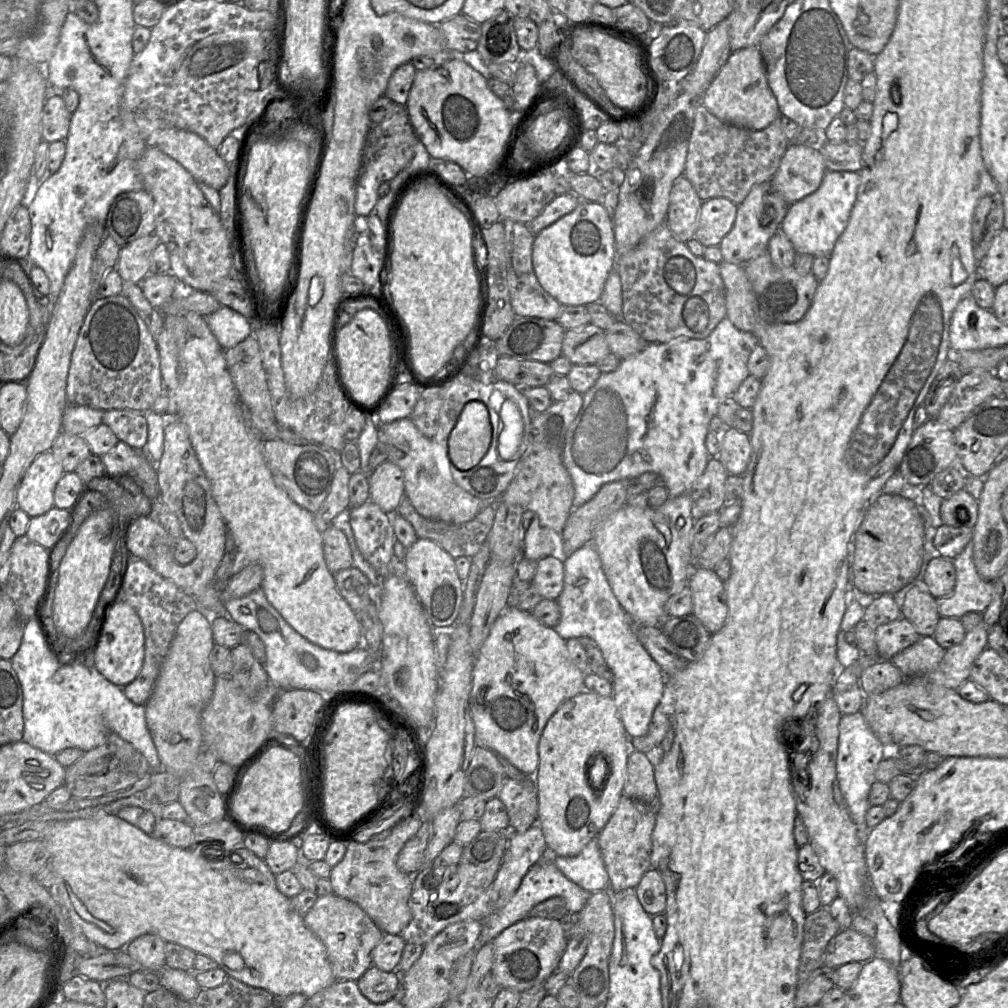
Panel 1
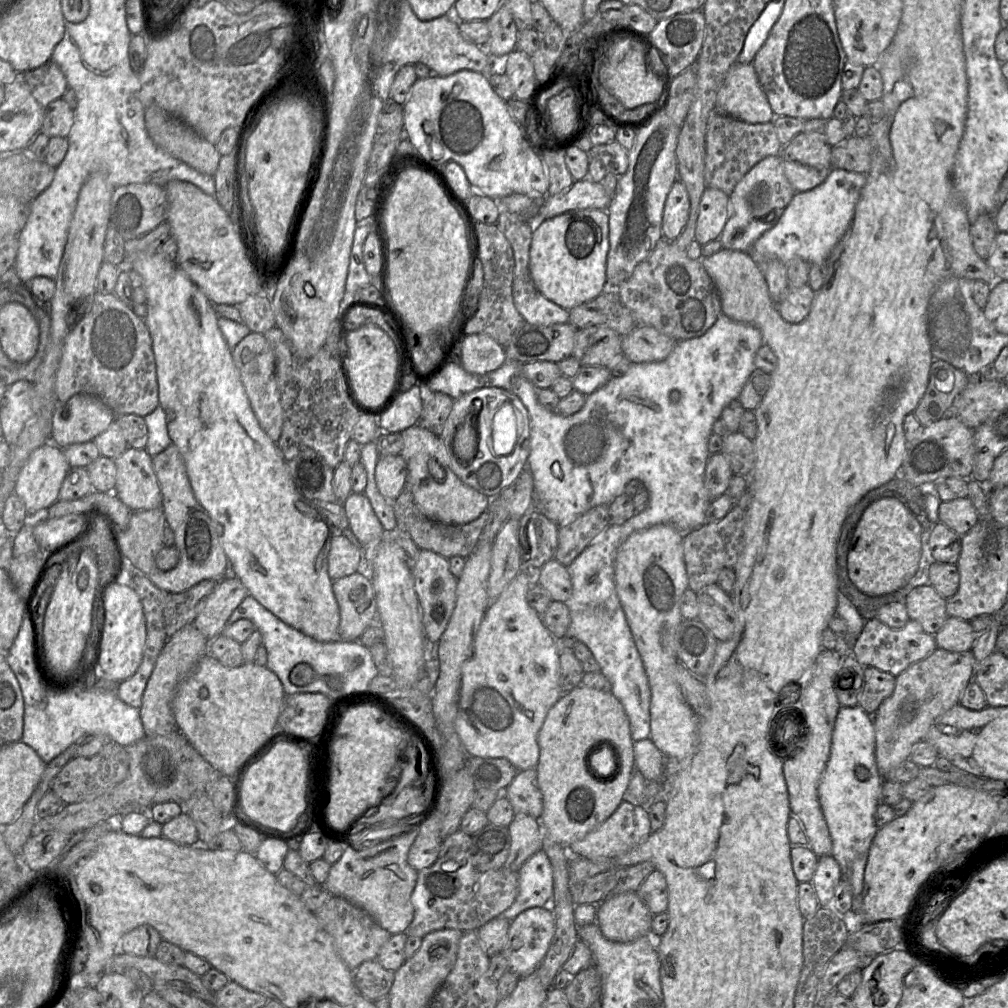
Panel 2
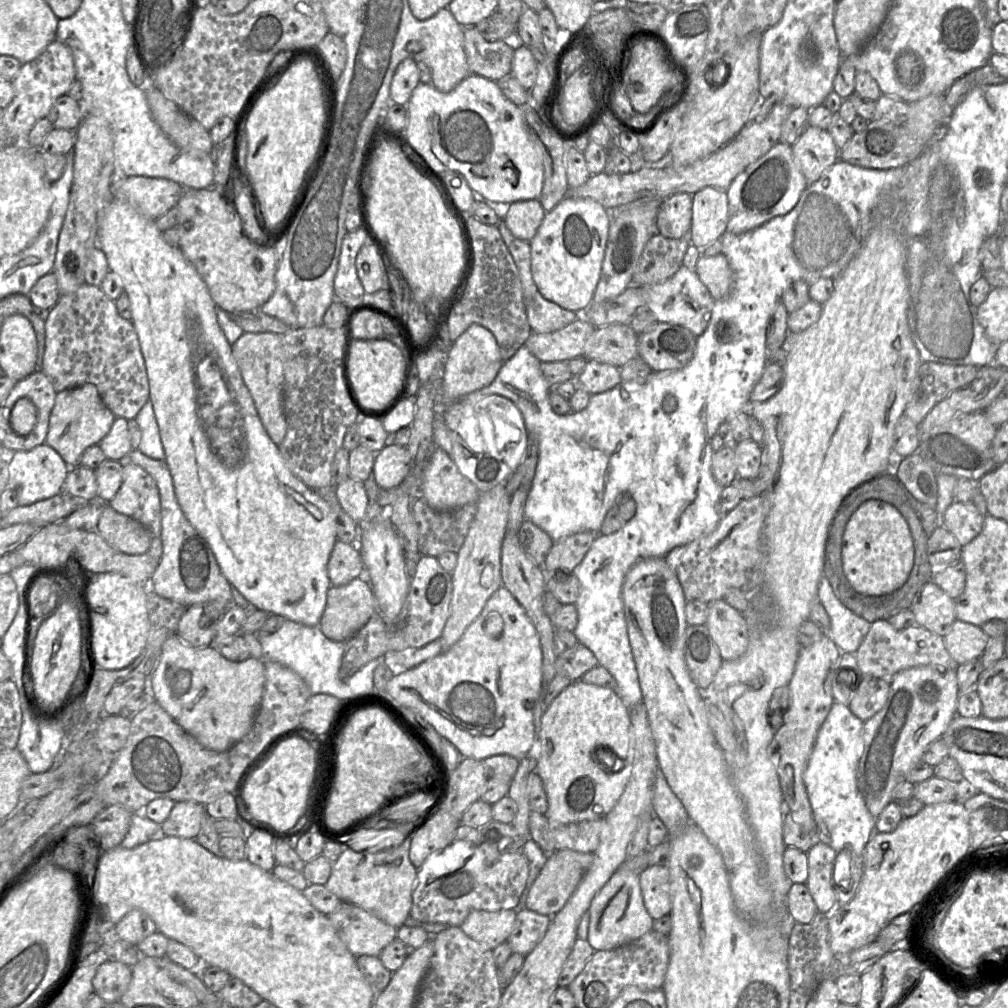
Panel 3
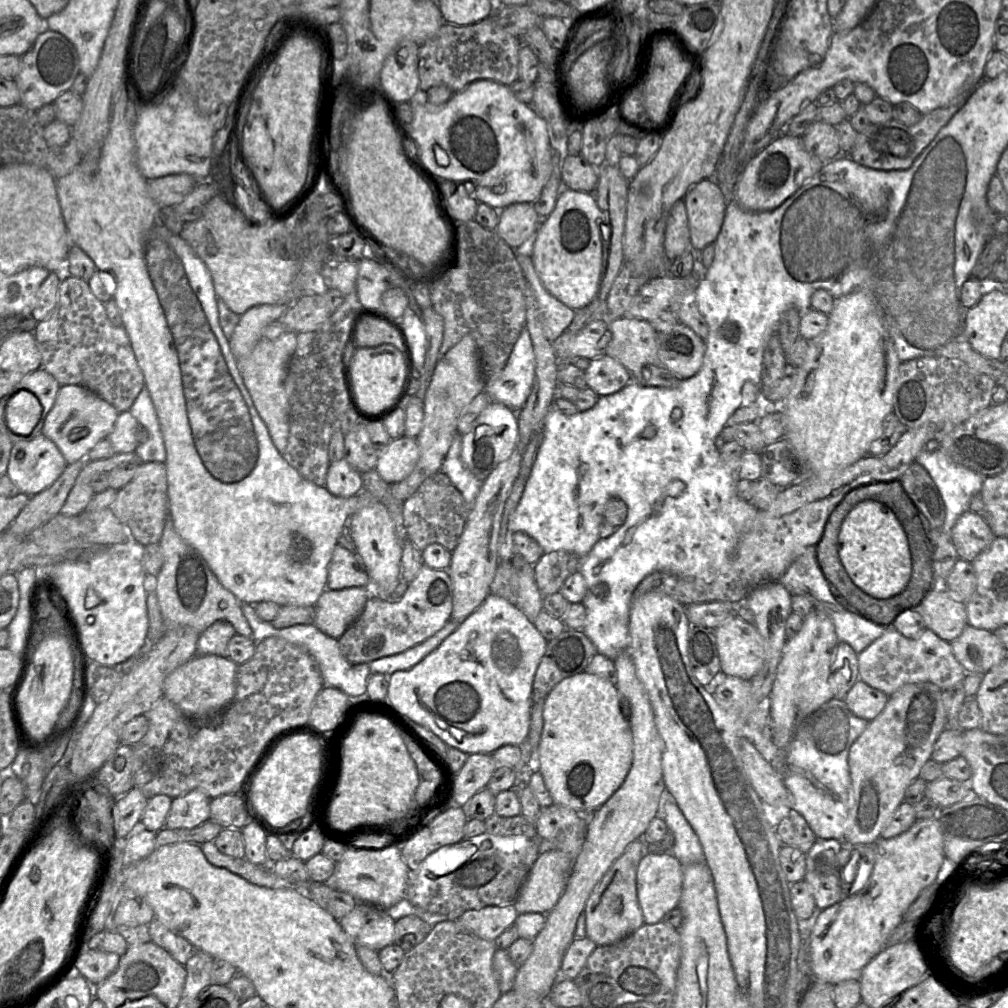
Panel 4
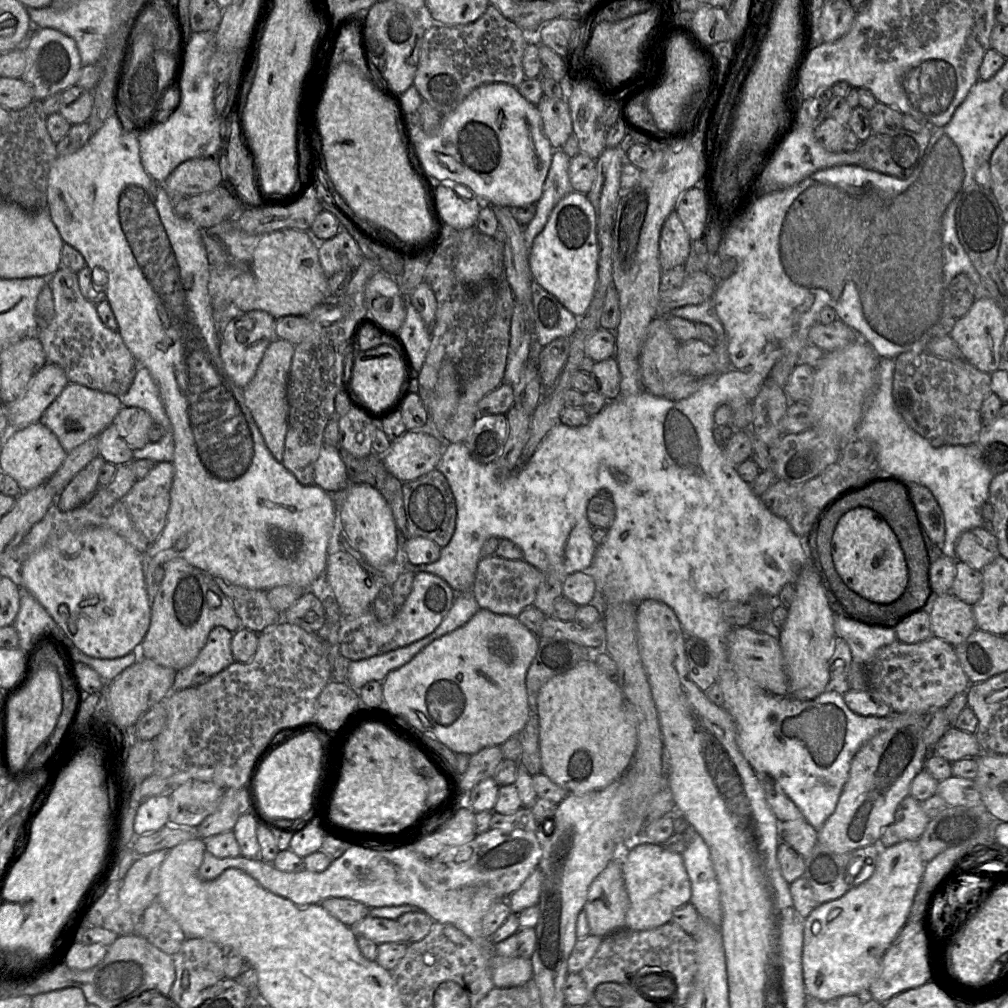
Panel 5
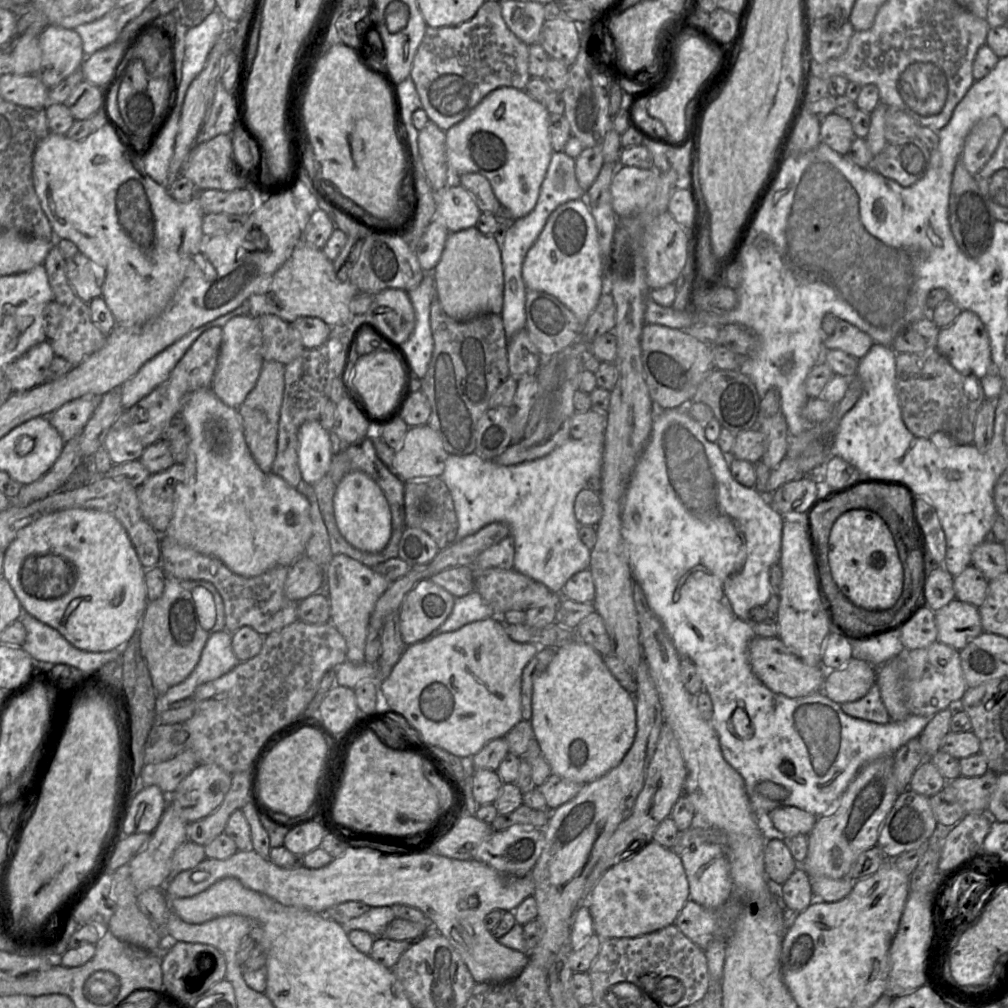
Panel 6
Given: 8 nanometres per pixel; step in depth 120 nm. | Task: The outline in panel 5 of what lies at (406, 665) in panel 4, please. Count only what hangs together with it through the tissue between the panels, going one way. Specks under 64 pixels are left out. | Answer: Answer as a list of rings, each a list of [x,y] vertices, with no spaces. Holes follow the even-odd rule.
[[[428,635],[407,646],[366,659],[350,661],[348,662],[346,682],[358,691],[369,681],[382,682],[390,671],[411,661],[422,649],[442,636],[444,635]]]

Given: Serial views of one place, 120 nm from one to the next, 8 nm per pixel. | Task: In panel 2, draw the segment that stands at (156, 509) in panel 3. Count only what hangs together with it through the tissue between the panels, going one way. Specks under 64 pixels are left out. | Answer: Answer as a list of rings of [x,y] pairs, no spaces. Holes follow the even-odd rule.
[[[127,447],[114,461],[117,476],[113,492],[131,511],[162,507],[162,493],[152,456],[145,449]]]

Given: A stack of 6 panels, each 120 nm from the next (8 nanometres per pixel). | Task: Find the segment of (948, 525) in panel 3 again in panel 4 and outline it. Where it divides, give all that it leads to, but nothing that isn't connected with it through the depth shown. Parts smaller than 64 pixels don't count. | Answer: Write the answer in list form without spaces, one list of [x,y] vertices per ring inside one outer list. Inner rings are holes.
[[[970,510],[959,517],[951,530],[951,541],[959,558],[969,562],[985,551],[994,538],[983,516]]]

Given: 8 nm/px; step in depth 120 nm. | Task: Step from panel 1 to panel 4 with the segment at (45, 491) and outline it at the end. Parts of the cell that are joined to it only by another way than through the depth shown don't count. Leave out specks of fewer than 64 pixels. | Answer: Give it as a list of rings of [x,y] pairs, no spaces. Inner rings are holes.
[[[40,434],[33,440],[13,444],[6,475],[21,493],[33,496],[51,486],[63,473],[67,464],[58,447]]]

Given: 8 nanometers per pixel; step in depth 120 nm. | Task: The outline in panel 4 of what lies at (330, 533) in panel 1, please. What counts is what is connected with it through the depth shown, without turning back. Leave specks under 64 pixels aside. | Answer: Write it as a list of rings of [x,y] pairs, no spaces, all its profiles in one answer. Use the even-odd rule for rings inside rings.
[[[337,544],[328,567],[327,589],[351,587],[371,587],[371,581],[357,553]]]

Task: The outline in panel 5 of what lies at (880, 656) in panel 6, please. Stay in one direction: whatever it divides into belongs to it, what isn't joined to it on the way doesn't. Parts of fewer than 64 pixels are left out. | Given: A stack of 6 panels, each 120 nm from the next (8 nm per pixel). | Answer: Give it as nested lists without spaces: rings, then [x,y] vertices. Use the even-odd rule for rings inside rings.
[[[835,614],[836,637],[843,638],[849,645],[853,661],[866,663],[881,648],[897,641],[895,629],[885,624],[867,624],[851,615]]]

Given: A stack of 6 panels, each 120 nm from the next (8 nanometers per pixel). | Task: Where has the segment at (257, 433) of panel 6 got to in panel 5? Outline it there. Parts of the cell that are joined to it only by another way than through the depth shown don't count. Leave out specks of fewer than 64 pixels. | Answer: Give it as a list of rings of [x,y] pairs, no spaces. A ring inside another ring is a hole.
[[[275,338],[267,347],[255,376],[243,389],[245,404],[256,422],[265,444],[273,457],[281,462],[288,429],[287,383],[295,345]]]

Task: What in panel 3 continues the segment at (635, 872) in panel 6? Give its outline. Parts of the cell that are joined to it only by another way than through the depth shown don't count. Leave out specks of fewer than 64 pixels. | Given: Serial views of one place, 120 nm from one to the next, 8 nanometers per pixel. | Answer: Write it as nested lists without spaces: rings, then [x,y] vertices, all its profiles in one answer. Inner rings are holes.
[[[666,865],[648,866],[639,875],[644,906],[653,920],[670,914],[670,873]]]

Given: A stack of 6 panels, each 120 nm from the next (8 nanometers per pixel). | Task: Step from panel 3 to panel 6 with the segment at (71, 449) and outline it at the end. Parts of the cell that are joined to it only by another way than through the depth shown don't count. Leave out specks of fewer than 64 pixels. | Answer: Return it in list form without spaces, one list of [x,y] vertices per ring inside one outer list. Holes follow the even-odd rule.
[[[84,396],[69,401],[48,416],[65,442],[79,436],[94,413],[100,397]]]

